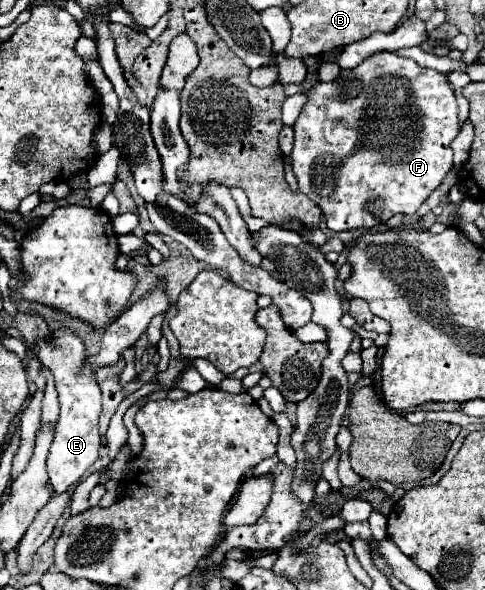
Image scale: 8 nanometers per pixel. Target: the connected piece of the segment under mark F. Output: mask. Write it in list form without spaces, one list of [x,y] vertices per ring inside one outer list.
[[[379,52],[379,54],[373,54],[371,58],[363,60],[353,70],[341,70],[337,80],[333,80],[329,84],[319,82],[311,90],[307,90],[307,94],[309,94],[309,102],[303,106],[303,110],[297,118],[297,128],[293,126],[295,146],[291,152],[291,164],[293,164],[293,172],[297,176],[297,182],[299,182],[299,190],[303,194],[307,194],[321,208],[325,226],[329,230],[343,232],[343,230],[355,230],[355,228],[373,228],[377,224],[387,222],[395,214],[415,214],[417,208],[429,198],[429,194],[443,182],[447,172],[453,168],[451,140],[459,132],[459,120],[457,120],[457,100],[455,100],[455,94],[453,94],[451,84],[447,82],[445,74],[441,74],[437,70],[421,68],[417,62],[413,62],[409,58],[401,58],[397,54]]]

